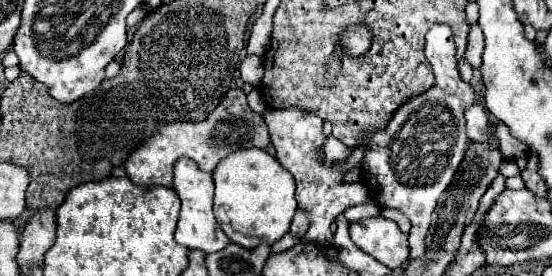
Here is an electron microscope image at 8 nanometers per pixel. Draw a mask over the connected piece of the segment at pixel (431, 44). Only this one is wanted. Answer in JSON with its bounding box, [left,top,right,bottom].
[364,25,476,257]

